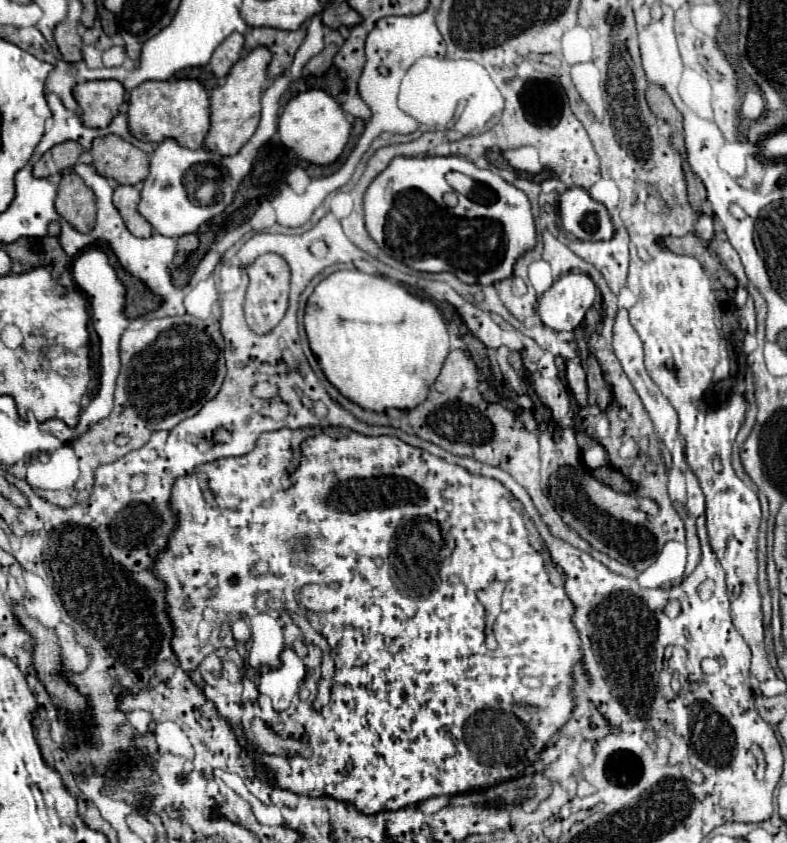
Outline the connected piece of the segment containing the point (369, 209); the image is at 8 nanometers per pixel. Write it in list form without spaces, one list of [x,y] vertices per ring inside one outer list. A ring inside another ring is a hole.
[[[458,155],[394,157],[392,163],[374,177],[364,193],[364,221],[366,231],[374,239],[374,243],[396,261],[402,263],[404,257],[404,265],[426,273],[440,273],[446,267],[446,271],[454,273],[464,283],[492,285],[496,281],[508,279],[518,255],[522,255],[522,251],[528,251],[536,243],[536,229],[528,197],[514,185],[506,183],[500,175],[492,173],[490,169],[478,169],[472,161]],[[448,171],[460,171],[468,175],[480,187],[480,197],[458,193],[458,205],[448,207],[444,203],[444,193],[454,191],[444,179]]]

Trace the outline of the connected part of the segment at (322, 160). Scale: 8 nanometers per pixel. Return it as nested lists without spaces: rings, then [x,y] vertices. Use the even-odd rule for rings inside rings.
[[[310,89],[296,95],[284,107],[284,113],[280,115],[280,121],[278,121],[278,133],[282,143],[294,153],[298,153],[304,161],[310,161],[316,165],[334,163],[346,147],[350,139],[350,131],[352,131],[352,123],[348,121],[342,107],[332,95],[328,95],[322,89]]]

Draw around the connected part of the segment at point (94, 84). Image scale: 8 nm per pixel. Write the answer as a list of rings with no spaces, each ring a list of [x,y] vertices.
[[[114,79],[86,81],[74,87],[86,127],[108,127],[124,103],[124,85]]]

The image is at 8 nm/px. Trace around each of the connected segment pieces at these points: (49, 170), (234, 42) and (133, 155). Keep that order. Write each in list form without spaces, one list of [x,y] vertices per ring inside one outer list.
[[[64,141],[52,147],[38,163],[34,163],[34,177],[54,177],[66,169],[72,169],[78,163],[82,151],[84,149],[78,141]]]
[[[240,33],[228,35],[212,53],[212,59],[210,59],[212,73],[218,79],[226,77],[228,71],[232,69],[232,65],[242,57],[242,49],[244,49],[244,37]]]
[[[118,135],[94,139],[90,153],[94,157],[94,169],[100,175],[116,179],[120,185],[138,185],[148,175],[150,157]]]

